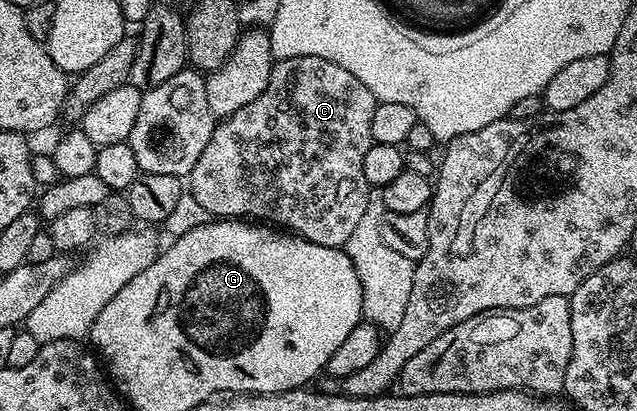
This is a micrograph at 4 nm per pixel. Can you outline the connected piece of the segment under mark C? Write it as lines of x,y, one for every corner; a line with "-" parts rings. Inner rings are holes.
303,56
302,58
286,58
276,60
272,66
270,82
266,82
266,90
254,98
254,102
249,102
247,106
242,106
234,114
223,117
217,123
216,129
210,134
210,142
206,142
206,150
202,150
198,162
194,162
194,170
186,177
186,188
190,193
190,200
197,204
207,215
212,218
251,218
256,222
267,222
272,226
279,226
304,240
318,242
318,246
330,246
331,248
343,248
344,243
354,234
358,227
358,221
362,219
362,214
366,214
368,205
368,193
370,191
366,182
366,174
362,174
362,161
366,159
366,150
370,150
372,145
372,135
370,134
370,121
374,118
374,110
378,101
350,70
345,70
338,66
338,62
326,62
326,58
314,58
313,56

